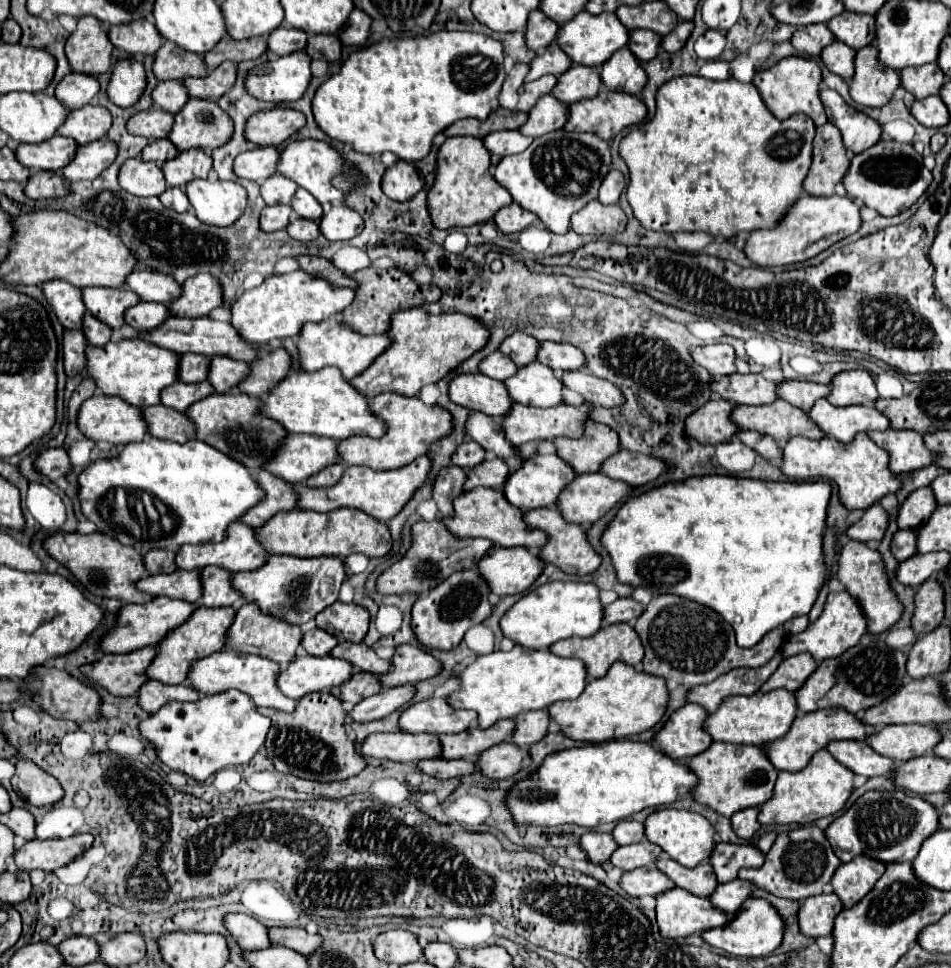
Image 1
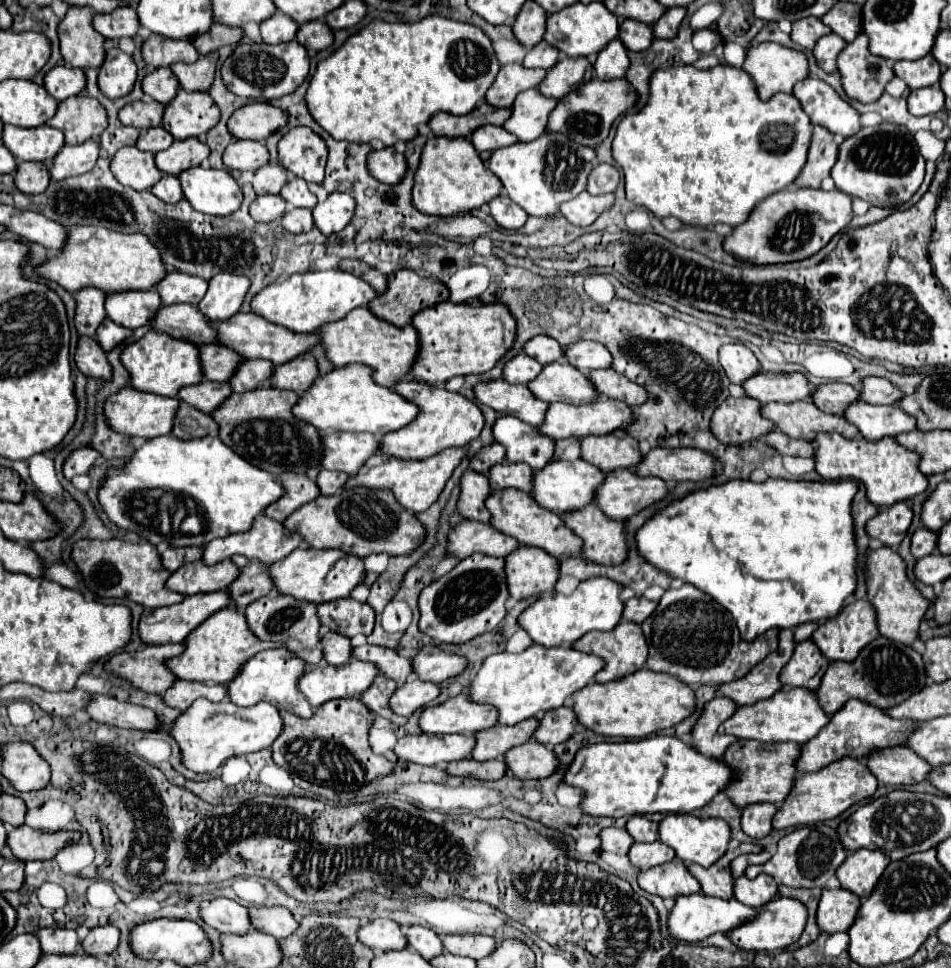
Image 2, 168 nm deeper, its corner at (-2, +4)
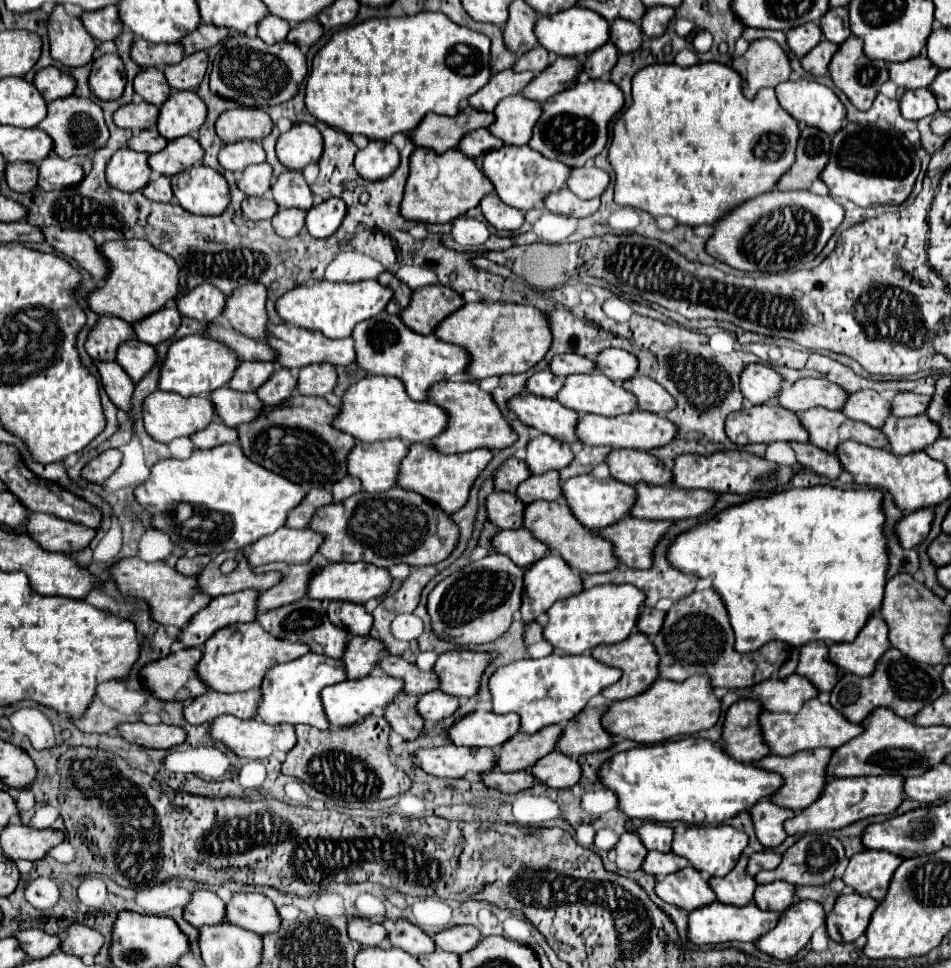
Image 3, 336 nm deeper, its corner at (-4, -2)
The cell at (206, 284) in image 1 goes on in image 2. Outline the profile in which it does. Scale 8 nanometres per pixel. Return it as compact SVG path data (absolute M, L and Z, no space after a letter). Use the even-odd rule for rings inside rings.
M217 274L217 278L211 278L209 290L199 302L199 310L213 322L225 322L241 310L249 286L247 276Z

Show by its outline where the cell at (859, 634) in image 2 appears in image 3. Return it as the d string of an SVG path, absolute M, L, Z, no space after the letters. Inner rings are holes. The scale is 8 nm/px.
M871 616L861 628L859 638L851 644L831 644L829 658L835 666L857 676L869 676L879 656L889 648L887 624L879 616Z

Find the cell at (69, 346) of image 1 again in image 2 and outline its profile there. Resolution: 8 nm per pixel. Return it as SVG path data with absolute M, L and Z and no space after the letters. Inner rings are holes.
M85 336L79 338L77 352L75 352L75 364L89 378L97 378L103 382L109 382L113 378L113 368L107 360L107 354L93 338L85 338Z

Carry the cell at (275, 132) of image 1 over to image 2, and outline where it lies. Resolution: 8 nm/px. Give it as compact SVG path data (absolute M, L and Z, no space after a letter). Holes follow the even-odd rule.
M253 102L247 106L237 108L231 118L227 120L227 128L235 138L249 138L249 140L263 140L275 130L283 128L285 112L277 110L269 102Z

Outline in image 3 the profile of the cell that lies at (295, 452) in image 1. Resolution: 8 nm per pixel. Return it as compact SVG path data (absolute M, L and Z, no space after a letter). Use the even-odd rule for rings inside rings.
M381 440L379 444L357 442L347 454L347 472L361 480L365 492L389 490L395 486L397 468L407 448L403 440Z

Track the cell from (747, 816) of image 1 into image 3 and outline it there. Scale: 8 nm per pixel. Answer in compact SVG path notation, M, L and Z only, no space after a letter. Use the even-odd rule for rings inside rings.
M761 800L749 812L751 812L753 826L755 826L755 836L765 848L775 848L785 840L787 834L783 830L783 822L795 816L793 810L779 808L769 800Z

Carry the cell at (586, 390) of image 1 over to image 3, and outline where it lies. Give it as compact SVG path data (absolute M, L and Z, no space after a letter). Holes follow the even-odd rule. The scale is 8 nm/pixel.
M633 376L631 380L623 382L623 388L637 398L637 408L641 408L645 412L665 414L667 410L671 410L675 406L675 400L665 392L665 388L659 386L651 378Z

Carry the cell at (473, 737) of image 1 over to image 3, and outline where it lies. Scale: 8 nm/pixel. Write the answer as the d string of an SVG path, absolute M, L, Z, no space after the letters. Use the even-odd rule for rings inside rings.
M547 726L535 734L517 732L497 752L497 768L503 772L517 772L533 766L539 758L555 750L561 726Z

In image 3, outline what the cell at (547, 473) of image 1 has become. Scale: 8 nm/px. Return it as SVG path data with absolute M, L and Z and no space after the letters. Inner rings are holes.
M581 474L581 476L573 476L569 480L565 480L561 484L561 492L563 498L569 506L569 510L573 512L573 516L589 530L599 530L605 526L615 524L617 520L625 518L631 510L631 504L635 502L635 490L633 486L621 484L613 478L595 478L591 474Z

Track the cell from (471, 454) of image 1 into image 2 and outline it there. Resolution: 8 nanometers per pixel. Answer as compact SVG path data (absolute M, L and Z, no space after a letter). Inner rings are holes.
M493 444L493 446L487 446L483 448L473 460L471 460L471 468L475 472L481 472L481 474L489 474L489 470L495 466L495 464L501 464L505 462L505 448L501 444Z

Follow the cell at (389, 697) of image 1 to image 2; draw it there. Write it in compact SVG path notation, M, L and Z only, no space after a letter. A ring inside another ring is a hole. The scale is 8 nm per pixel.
M411 678L403 686L397 688L393 698L389 700L389 706L401 714L401 716L411 716L415 710L425 708L429 702L433 702L441 694L441 688L433 682L423 682L419 678Z

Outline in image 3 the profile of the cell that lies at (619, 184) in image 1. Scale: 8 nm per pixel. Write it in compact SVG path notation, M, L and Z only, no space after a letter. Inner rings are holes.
M583 166L583 168L573 168L573 174L567 180L567 188L579 198L591 200L595 196L601 196L609 186L609 182L611 178L605 170L595 166Z

